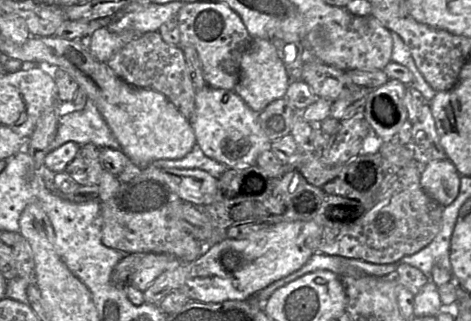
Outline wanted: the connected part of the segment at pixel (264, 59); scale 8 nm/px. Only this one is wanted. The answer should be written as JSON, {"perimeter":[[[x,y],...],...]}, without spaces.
{"perimeter":[[[253,38],[240,62],[239,80],[234,88],[243,101],[255,112],[260,113],[276,99],[285,96],[290,78],[279,56],[278,49],[269,40]]]}

